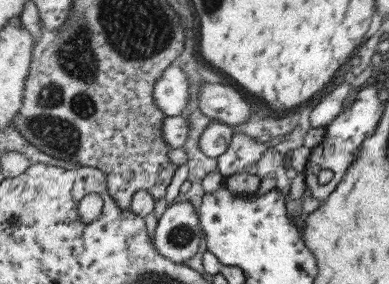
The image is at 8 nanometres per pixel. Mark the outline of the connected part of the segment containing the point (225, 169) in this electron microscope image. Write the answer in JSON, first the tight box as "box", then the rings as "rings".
{"box":[217,133,268,178],"rings":[[[233,133],[226,152],[217,158],[217,170],[224,178],[240,171],[251,172],[247,169],[258,164],[268,148],[267,140],[255,140],[246,134]]]}

